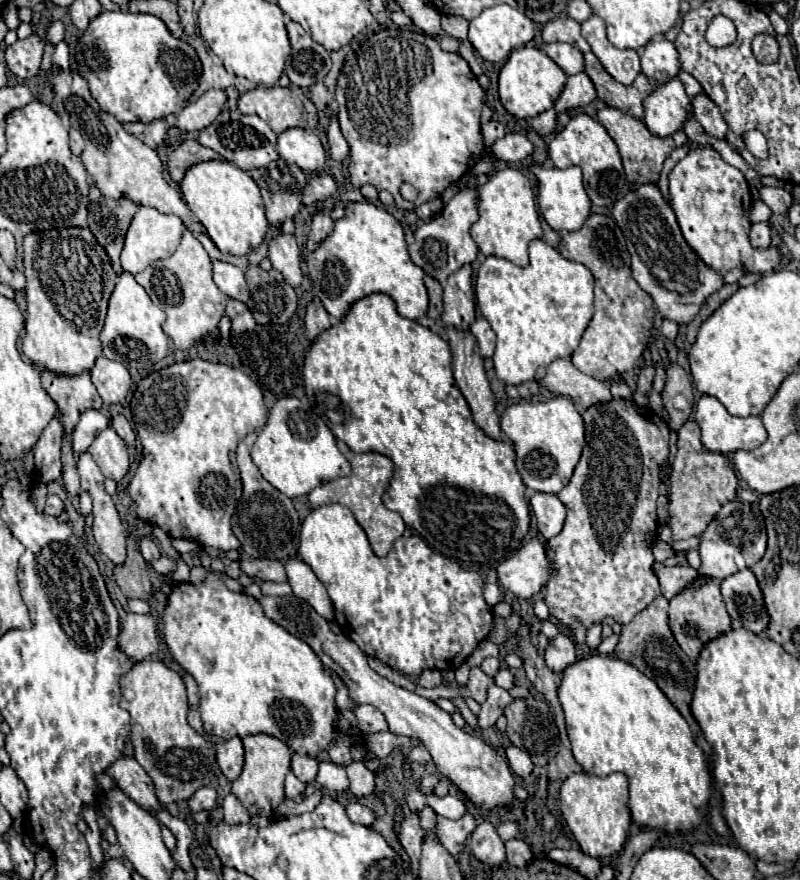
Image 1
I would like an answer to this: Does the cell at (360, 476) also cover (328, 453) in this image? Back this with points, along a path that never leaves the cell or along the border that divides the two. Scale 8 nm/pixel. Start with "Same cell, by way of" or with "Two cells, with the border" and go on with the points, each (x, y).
Two cells, with the border (305, 499), (314, 488), (350, 474), (351, 464), (340, 452), (337, 441)

